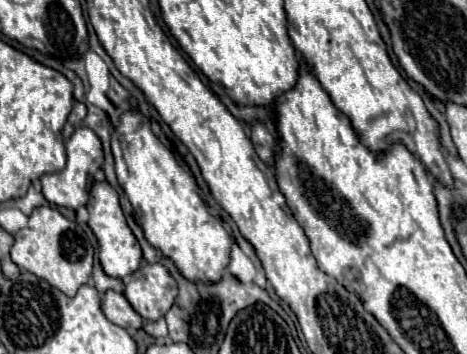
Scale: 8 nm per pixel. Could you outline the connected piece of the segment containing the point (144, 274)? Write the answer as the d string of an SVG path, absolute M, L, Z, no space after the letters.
M142 263L136 273L124 279L124 285L128 303L144 321L162 319L178 295L178 285L164 265Z

